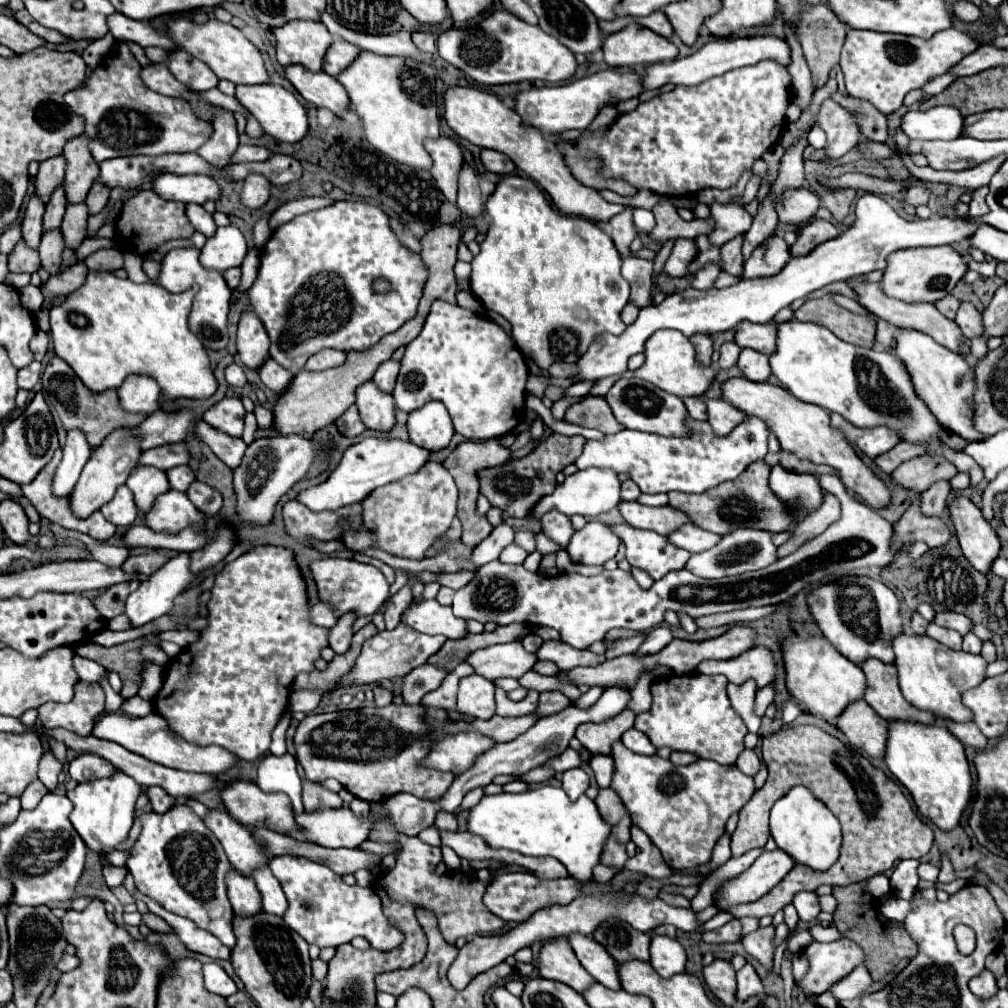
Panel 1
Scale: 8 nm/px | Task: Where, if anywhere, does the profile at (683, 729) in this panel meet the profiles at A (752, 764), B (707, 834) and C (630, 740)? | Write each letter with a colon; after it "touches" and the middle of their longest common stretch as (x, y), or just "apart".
A: touches (738, 755)
B: touches (716, 762)
C: touches (646, 736)

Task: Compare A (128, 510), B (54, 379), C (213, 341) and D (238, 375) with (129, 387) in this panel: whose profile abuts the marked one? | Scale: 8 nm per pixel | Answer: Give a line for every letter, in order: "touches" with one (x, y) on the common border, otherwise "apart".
A: apart
B: touches (124, 409)
C: apart
D: apart

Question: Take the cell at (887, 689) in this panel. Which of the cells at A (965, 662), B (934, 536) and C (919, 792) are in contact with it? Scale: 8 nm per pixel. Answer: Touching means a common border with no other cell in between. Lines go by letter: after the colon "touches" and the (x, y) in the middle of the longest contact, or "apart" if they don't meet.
A: touches (906, 698)
B: apart
C: touches (912, 721)

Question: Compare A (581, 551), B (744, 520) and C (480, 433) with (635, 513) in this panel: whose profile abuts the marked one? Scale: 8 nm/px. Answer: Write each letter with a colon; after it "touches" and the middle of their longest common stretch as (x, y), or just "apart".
A: apart
B: touches (682, 510)
C: apart

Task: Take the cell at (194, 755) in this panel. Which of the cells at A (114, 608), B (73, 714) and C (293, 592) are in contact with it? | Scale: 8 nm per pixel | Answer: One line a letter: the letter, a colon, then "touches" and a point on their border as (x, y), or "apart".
A: apart
B: touches (95, 722)
C: touches (194, 742)

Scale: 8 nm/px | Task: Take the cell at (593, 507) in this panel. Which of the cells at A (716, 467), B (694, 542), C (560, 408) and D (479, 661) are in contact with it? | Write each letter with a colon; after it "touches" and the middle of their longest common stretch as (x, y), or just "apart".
A: touches (601, 467)
B: apart
C: apart
D: apart

